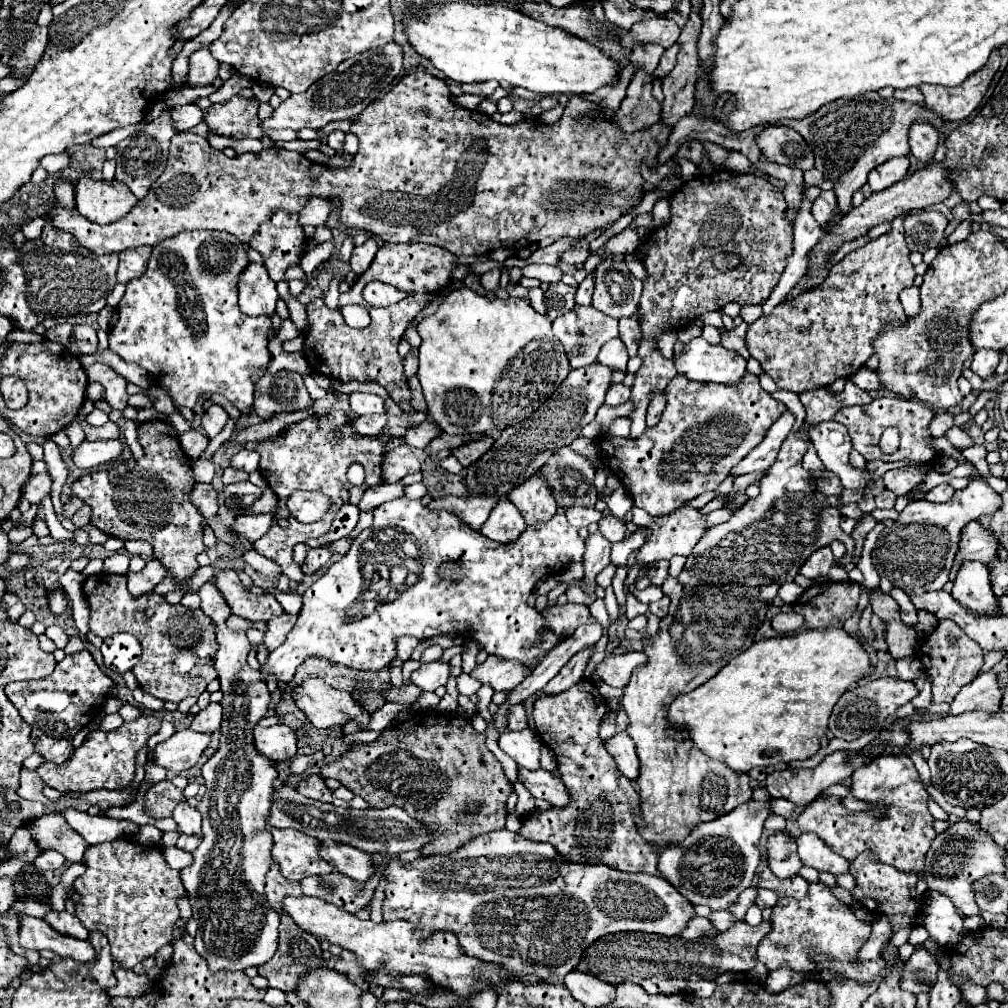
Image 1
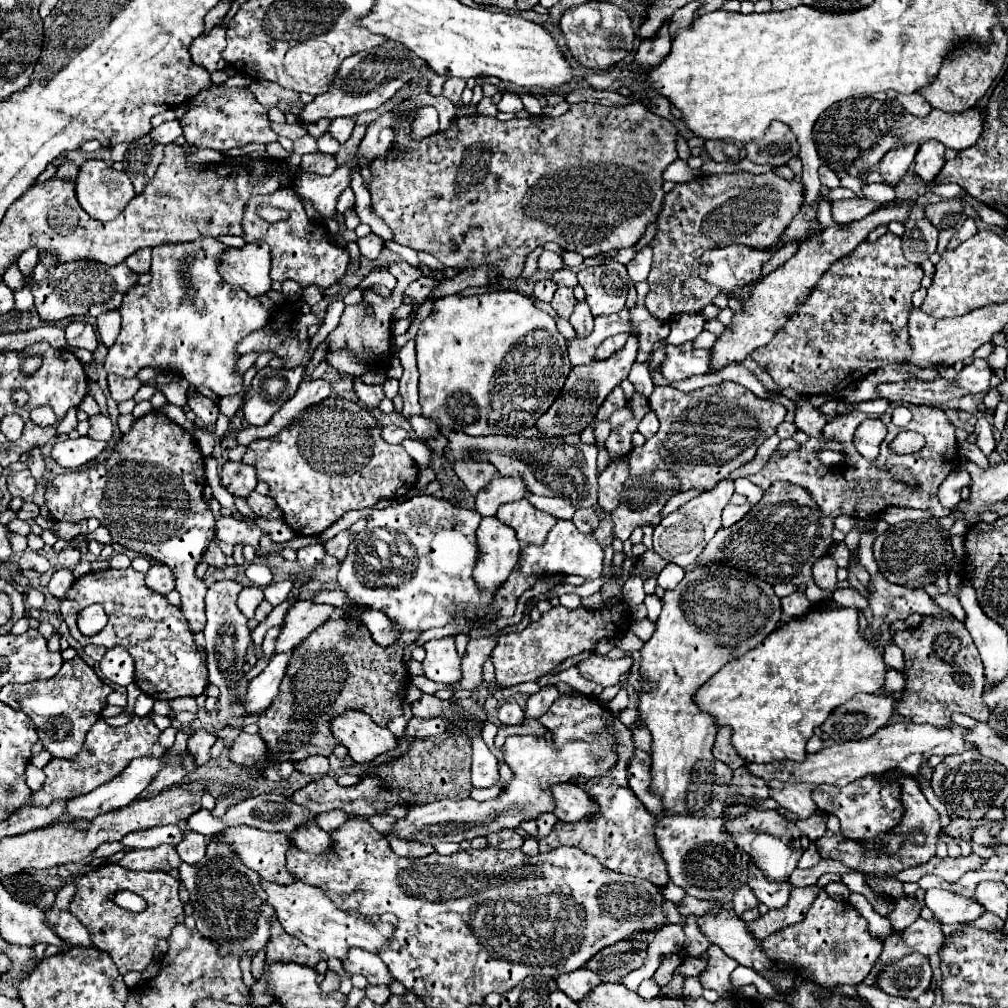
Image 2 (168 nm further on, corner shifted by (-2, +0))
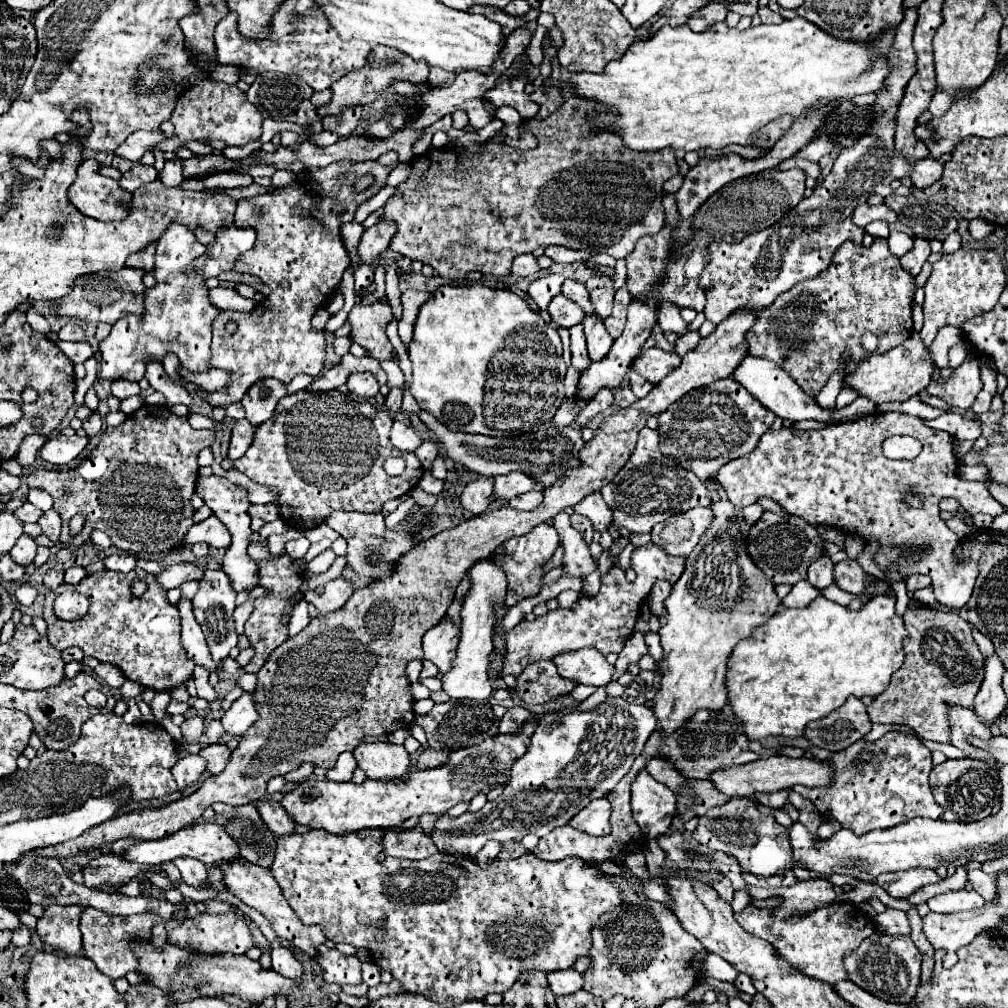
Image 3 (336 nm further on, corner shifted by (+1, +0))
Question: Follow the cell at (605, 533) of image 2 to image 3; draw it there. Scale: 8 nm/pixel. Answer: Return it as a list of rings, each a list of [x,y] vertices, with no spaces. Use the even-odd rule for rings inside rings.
[[[599,491],[589,493],[587,497],[583,497],[583,499],[573,507],[573,511],[585,515],[585,517],[593,523],[593,527],[599,529],[599,531],[605,531],[605,529],[609,527],[609,523],[611,523],[611,517],[613,517],[611,509],[605,505],[605,501],[603,501],[603,497],[601,497]]]

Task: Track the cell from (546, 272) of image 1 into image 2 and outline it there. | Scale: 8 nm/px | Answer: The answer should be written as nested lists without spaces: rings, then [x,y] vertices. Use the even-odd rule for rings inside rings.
[[[558,269],[558,271],[550,273],[550,281],[554,281],[556,285],[564,285],[564,287],[576,287],[578,285],[576,273],[570,269]]]

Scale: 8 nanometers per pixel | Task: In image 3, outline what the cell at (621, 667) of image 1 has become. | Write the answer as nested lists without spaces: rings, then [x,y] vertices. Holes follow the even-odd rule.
[[[591,647],[555,655],[553,663],[557,665],[557,673],[563,675],[565,679],[595,687],[607,685],[611,681],[611,675],[615,673],[615,667],[609,665],[605,657]]]

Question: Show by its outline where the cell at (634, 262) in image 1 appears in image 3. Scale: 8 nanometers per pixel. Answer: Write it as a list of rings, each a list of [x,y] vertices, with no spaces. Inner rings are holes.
[[[655,327],[653,329],[653,333],[651,333],[651,337],[645,341],[645,345],[643,345],[645,349],[651,349],[651,347],[659,347],[659,349],[663,349],[663,351],[667,351],[667,353],[675,353],[675,349],[673,349],[673,345],[663,337],[663,331],[661,331],[661,327]]]

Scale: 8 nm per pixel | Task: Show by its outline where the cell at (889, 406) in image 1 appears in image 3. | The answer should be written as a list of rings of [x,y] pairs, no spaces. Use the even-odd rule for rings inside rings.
[[[893,411],[833,423],[817,431],[795,431],[789,427],[779,431],[769,429],[749,455],[725,463],[715,479],[737,507],[747,507],[759,497],[769,497],[787,513],[803,517],[807,523],[857,533],[865,543],[875,539],[879,549],[873,561],[881,571],[897,569],[901,577],[925,573],[933,581],[937,601],[945,607],[959,609],[973,593],[979,565],[973,559],[959,561],[955,557],[953,551],[959,539],[939,517],[939,501],[955,497],[969,515],[987,513],[993,517],[1003,513],[1003,505],[989,495],[985,483],[957,477],[957,467],[959,463],[949,433],[929,429],[919,417]],[[891,435],[917,437],[923,451],[911,461],[887,459],[881,451],[881,443]],[[909,491],[923,497],[921,507],[905,503],[905,493]],[[913,549],[921,555],[919,563],[911,563]]]

